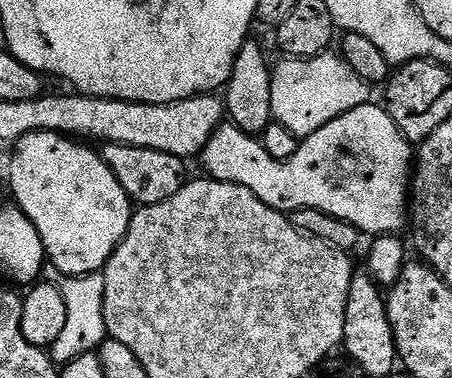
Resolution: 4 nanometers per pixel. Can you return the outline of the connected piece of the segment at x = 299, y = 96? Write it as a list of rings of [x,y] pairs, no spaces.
[[[284,57],[282,61],[274,63],[271,72],[271,87],[273,88],[271,116],[274,121],[289,128],[289,132],[293,132],[296,138],[305,139],[313,132],[317,132],[317,128],[325,128],[325,124],[329,124],[329,120],[337,120],[337,116],[341,116],[353,108],[368,105],[369,83],[361,80],[361,76],[357,76],[357,72],[346,68],[340,68],[340,70],[303,70],[305,62],[302,58]]]

